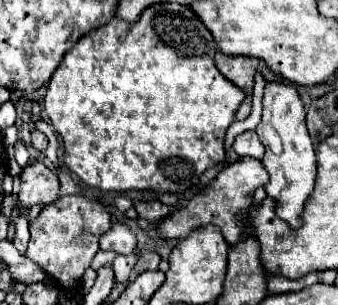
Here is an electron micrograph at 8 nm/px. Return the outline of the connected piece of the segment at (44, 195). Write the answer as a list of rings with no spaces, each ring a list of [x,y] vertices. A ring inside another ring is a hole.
[[[41,161],[29,163],[21,171],[21,191],[19,205],[23,209],[31,209],[33,205],[49,205],[59,197],[59,179],[57,175]]]

